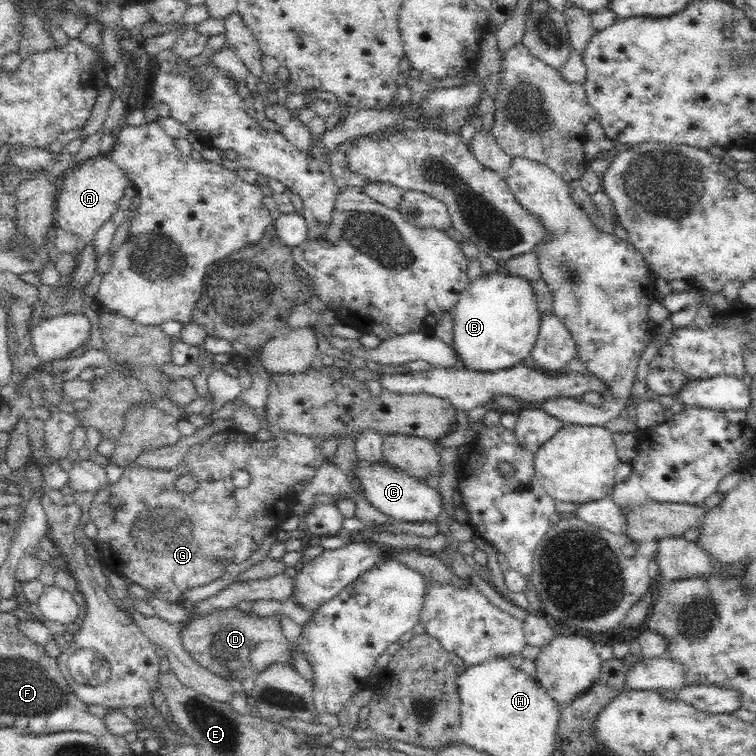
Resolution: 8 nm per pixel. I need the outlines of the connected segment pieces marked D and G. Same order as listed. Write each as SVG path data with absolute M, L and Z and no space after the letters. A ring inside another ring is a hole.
M238 608L214 610L204 618L193 618L182 630L184 651L200 666L225 678L242 680L253 678L274 662L292 664L290 642L284 636L280 622L273 617L255 616L252 612L242 612Z
M236 428L228 429L227 431L216 431L210 438L204 442L196 443L184 455L182 462L174 468L168 470L160 470L158 468L142 468L135 464L135 461L130 462L128 466L123 467L123 475L114 482L108 483L104 488L96 491L96 495L91 502L89 509L89 520L97 526L97 535L95 536L95 546L100 554L100 562L103 567L107 567L112 572L126 575L133 584L142 586L150 597L156 597L165 602L177 602L182 600L182 594L188 589L196 588L196 586L204 586L212 583L214 580L223 576L226 571L226 565L230 563L240 564L250 558L260 544L264 542L266 536L270 536L273 532L280 529L280 524L291 513L291 504L294 497L294 486L297 482L309 483L314 478L316 469L323 463L326 458L320 453L324 440L320 437L312 437L308 435L300 435L298 433L280 432L277 437L272 437L270 440L260 441L256 439L255 435L246 434ZM234 470L246 470L250 476L250 482L246 487L236 487L232 483L232 472ZM187 472L191 472L196 476L198 487L191 493L182 493L174 487L174 482L178 476L182 476Z

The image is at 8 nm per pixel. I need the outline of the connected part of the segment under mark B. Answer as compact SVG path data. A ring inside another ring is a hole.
M500 265L492 274L484 273L480 278L469 281L450 312L453 317L453 342L450 345L456 351L458 369L496 372L514 367L531 355L540 328L540 311L534 301L532 285L527 278L510 274Z

